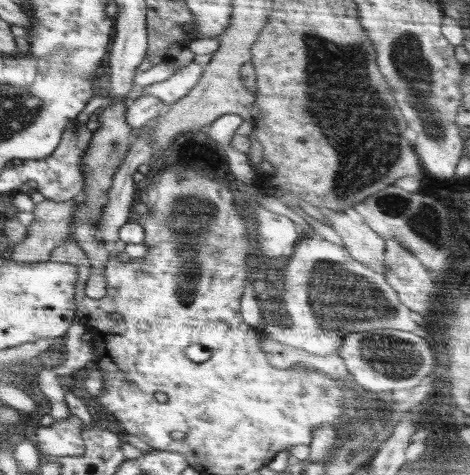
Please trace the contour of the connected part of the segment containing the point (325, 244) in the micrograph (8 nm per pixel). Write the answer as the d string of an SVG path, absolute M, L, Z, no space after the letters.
M300 232L299 239L294 244L294 251L287 258L284 272L284 306L287 313L288 328L280 328L261 319L263 335L274 338L281 344L303 349L308 353L318 355L338 354L349 335L354 332L366 332L377 329L395 329L398 331L412 332L419 338L433 342L427 330L427 321L409 310L400 302L397 292L386 282L383 274L373 271L371 267L352 258L344 246L337 245L327 240L318 240L316 236L304 236Z

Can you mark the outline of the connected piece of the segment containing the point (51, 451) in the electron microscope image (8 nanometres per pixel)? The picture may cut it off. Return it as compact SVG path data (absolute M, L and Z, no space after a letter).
M70 414L62 422L54 422L48 426L41 424L31 435L43 456L74 458L84 453L84 441L81 432L84 426L74 414Z

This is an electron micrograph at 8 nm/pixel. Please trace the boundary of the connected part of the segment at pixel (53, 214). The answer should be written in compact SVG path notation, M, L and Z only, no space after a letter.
M82 194L68 201L45 199L37 204L32 210L34 220L27 227L28 236L11 248L11 259L17 263L48 261L52 250L70 238L70 222L80 202Z

